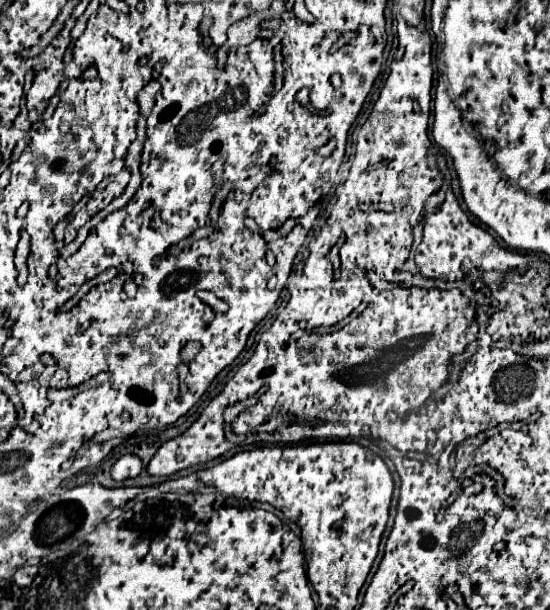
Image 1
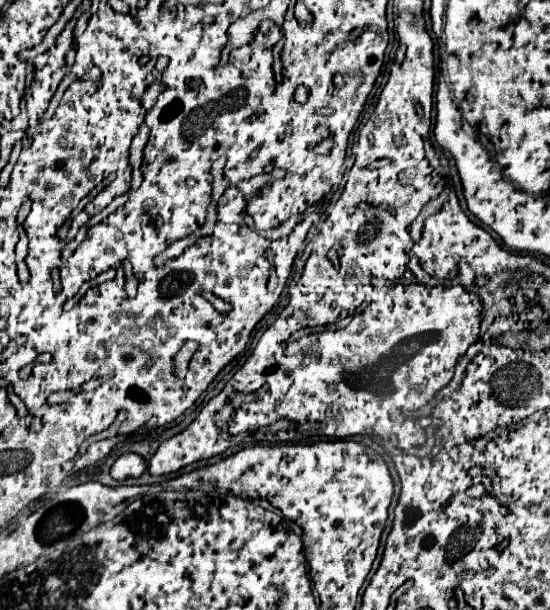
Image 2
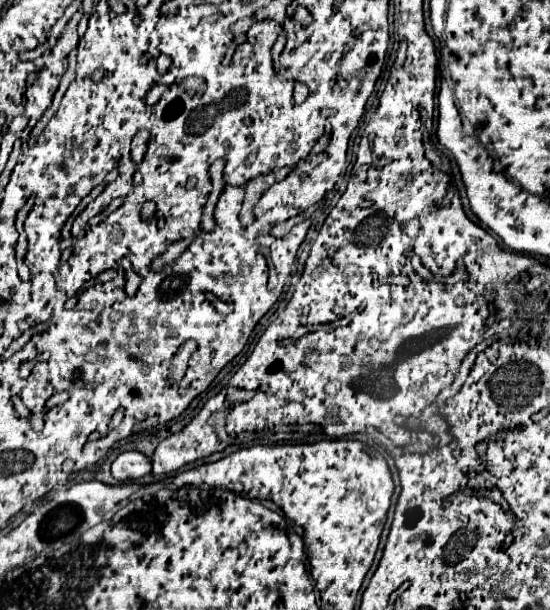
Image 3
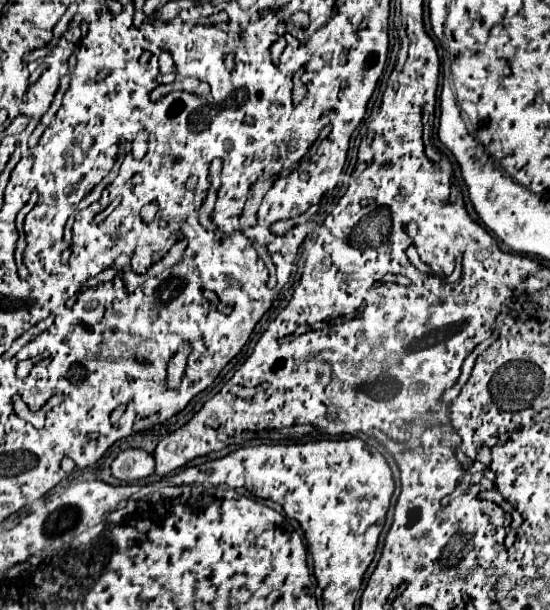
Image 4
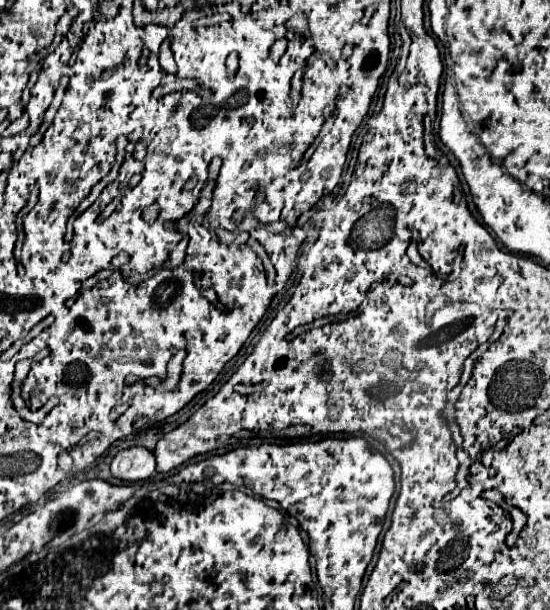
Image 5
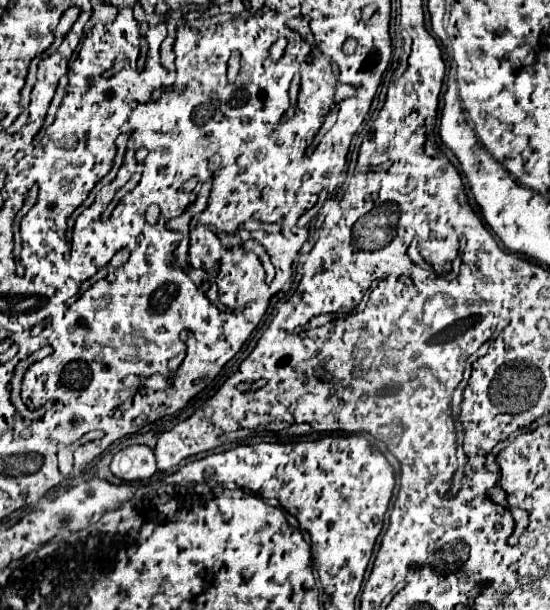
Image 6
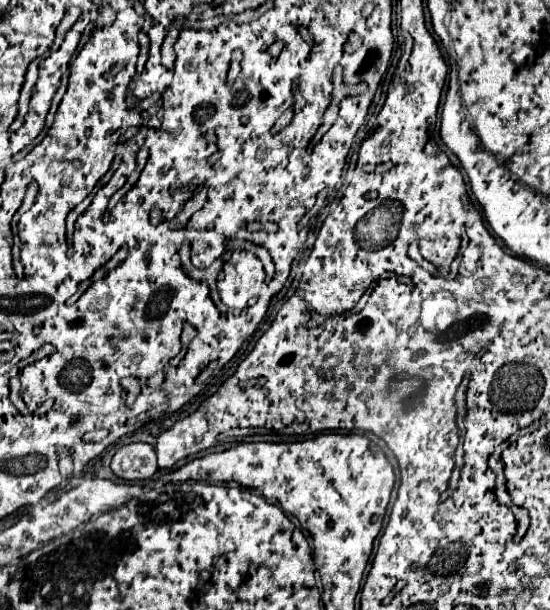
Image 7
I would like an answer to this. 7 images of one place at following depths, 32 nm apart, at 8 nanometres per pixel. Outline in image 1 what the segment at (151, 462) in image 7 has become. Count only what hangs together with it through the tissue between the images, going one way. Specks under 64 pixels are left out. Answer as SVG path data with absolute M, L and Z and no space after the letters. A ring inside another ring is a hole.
M124 454L116 464L112 466L112 478L122 482L126 478L136 478L142 472L142 460L136 454Z

